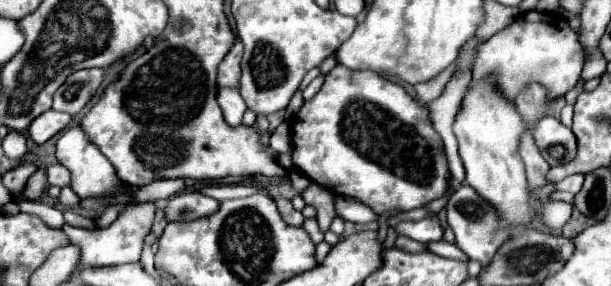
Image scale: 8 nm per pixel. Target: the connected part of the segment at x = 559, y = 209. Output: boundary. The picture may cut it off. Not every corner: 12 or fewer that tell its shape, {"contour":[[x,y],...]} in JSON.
{"contour":[[546,198],[540,222],[550,230],[564,228],[572,206]]}

